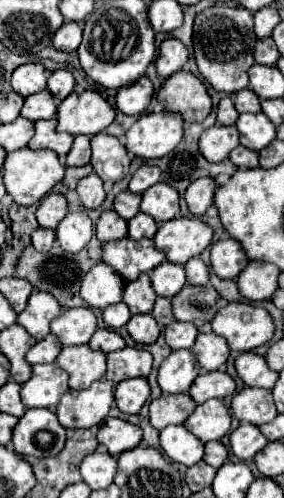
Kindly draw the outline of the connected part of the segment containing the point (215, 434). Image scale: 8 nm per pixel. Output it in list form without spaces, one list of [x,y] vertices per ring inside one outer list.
[[[209,399],[205,405],[197,405],[193,415],[183,423],[203,443],[221,439],[231,427],[231,415],[223,401]]]

